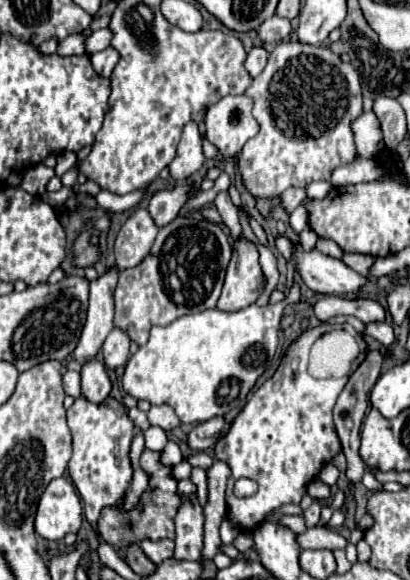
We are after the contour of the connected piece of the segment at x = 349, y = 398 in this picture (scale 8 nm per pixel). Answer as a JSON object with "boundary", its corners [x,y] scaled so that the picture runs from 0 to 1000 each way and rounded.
{"boundary":[[[900,605],[890,622],[876,629],[876,636],[851,650],[837,678],[827,681],[822,695],[817,695],[817,705],[812,705],[812,722],[817,722],[817,740],[822,740],[822,750],[832,757],[832,767],[837,767],[837,784],[846,791],[846,826],[871,836],[880,833],[885,819],[890,819],[890,805],[885,805],[885,791],[876,788],[876,736],[880,736],[880,726],[890,719],[890,705],[895,705],[895,695],[900,695],[900,678],[915,664],[915,657],[924,653],[924,643],[929,643],[929,612],[924,605]]]}

